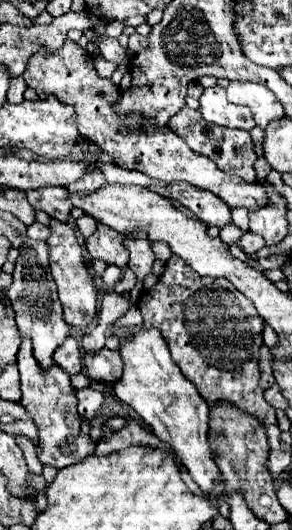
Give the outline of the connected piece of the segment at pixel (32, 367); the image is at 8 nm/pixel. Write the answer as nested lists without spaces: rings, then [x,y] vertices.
[[[23,340],[19,354],[17,354],[17,364],[19,364],[19,374],[21,374],[21,400],[19,404],[27,410],[29,418],[37,426],[37,458],[43,466],[51,468],[65,468],[69,464],[75,464],[89,454],[95,452],[97,442],[91,436],[81,434],[81,422],[77,414],[77,398],[71,386],[69,374],[65,374],[57,364],[53,364],[47,372],[39,368],[37,360],[33,358],[31,352],[31,342]]]

